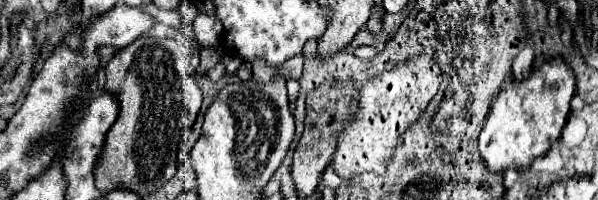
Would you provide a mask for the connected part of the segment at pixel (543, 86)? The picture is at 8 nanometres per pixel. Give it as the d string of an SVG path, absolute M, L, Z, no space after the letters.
M560 58L544 62L522 82L506 82L478 136L478 150L488 172L504 174L510 166L524 170L536 158L544 156L560 140L560 132L568 120L572 96L574 74Z

